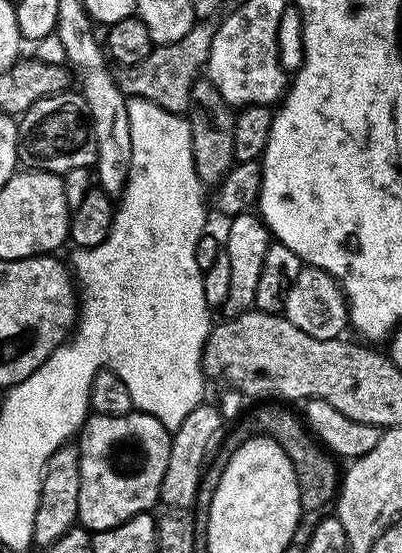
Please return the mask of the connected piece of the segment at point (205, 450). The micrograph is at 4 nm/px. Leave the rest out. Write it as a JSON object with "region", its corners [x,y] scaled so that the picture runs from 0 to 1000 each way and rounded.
{"region":[[[500,731],[453,759],[440,778],[425,779],[423,832],[413,832],[413,854],[403,861],[398,877],[400,910],[410,908],[418,919],[485,917],[493,897],[493,875],[507,857],[512,830],[535,816],[562,783],[562,759],[547,750],[545,732]]]}

